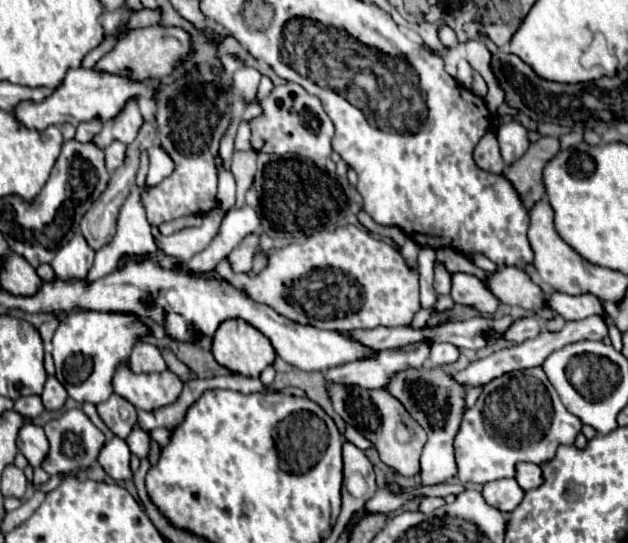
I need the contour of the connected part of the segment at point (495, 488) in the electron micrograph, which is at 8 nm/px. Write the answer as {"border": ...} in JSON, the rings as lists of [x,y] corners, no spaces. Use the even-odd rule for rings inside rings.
{"border":[[[503,478],[497,482],[487,482],[483,486],[483,498],[493,508],[511,514],[525,498],[525,490],[517,484],[515,478]]]}

